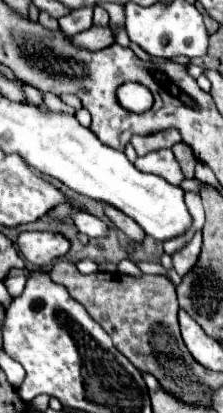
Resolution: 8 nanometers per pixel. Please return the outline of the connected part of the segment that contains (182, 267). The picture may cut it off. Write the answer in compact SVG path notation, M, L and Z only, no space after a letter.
M196 232L194 238L190 240L190 244L186 244L186 248L178 250L172 254L172 264L174 264L174 270L184 276L186 272L190 272L190 268L196 264L198 260L198 252L202 248L202 232Z

